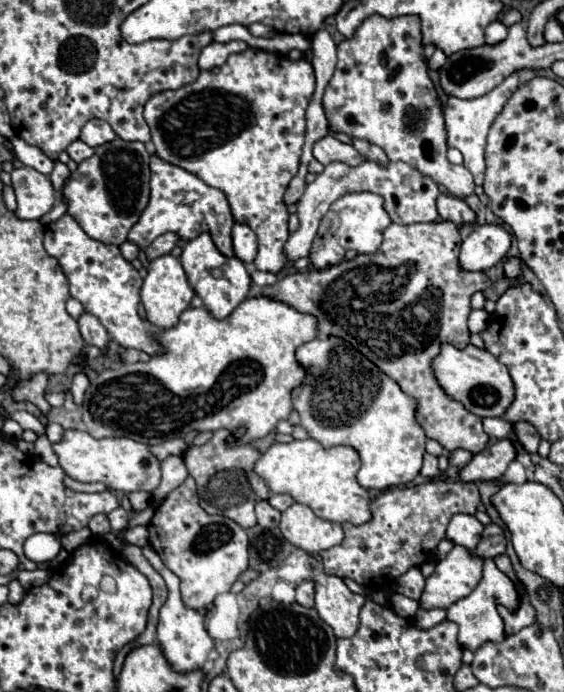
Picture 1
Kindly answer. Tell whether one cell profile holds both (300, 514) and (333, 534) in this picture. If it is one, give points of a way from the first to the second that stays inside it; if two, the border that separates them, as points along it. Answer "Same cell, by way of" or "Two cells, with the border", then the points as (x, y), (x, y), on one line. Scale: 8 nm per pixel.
Same cell, by way of (328, 540)

